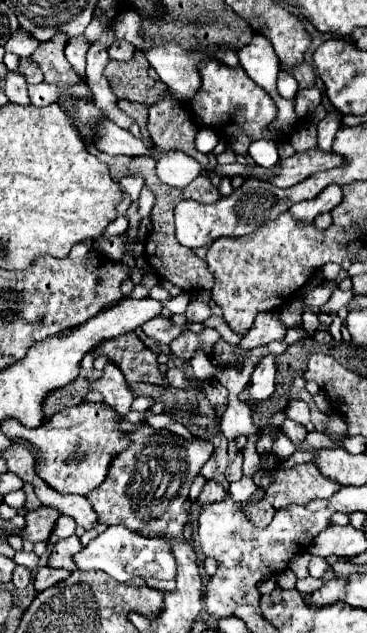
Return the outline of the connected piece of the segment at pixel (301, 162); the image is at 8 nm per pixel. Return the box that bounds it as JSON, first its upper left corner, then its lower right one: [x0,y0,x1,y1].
[270,148,346,188]

